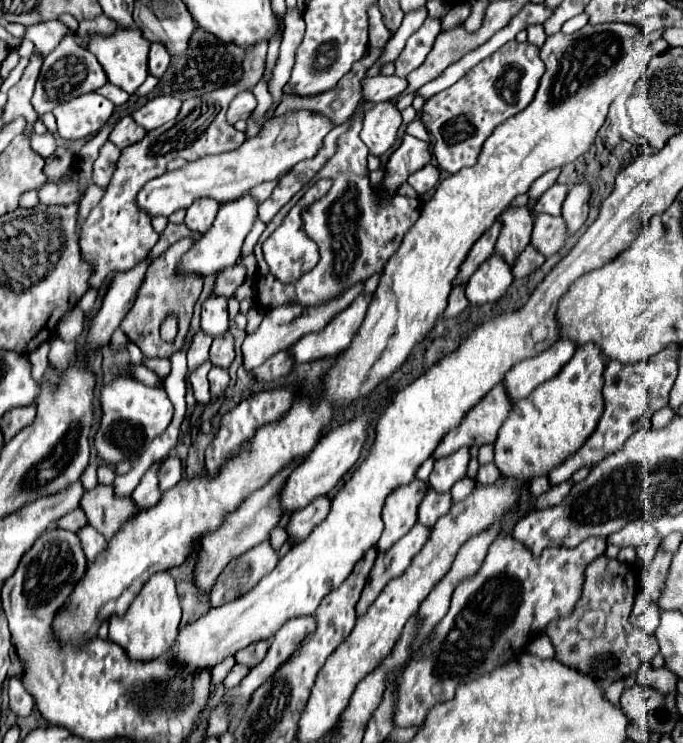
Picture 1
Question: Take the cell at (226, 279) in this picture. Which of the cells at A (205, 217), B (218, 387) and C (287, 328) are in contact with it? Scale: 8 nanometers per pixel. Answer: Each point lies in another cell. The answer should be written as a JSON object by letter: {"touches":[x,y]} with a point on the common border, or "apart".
{"A":"apart","B":"apart","C":"apart"}

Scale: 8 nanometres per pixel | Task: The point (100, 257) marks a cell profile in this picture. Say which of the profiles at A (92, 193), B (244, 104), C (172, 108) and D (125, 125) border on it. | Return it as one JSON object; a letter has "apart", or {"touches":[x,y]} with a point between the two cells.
{"A":{"touches":[95,206]},"B":{"touches":[229,104]},"C":{"touches":[169,120]},"D":{"touches":[135,142]}}

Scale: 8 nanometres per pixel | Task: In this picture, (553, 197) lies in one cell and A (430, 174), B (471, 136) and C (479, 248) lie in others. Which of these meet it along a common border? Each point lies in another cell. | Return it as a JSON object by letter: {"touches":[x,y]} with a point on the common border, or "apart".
{"A":"apart","B":"apart","C":"apart"}

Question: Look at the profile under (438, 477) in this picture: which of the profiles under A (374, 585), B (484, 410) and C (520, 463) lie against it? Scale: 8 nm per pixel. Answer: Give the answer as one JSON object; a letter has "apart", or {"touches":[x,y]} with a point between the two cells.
{"A":"apart","B":{"touches":[451,453]},"C":"apart"}

